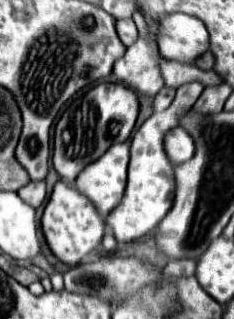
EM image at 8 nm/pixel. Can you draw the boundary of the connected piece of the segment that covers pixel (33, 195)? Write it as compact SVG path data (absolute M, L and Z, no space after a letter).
M32 181L26 187L18 191L18 195L32 207L40 207L46 199L46 183L44 181Z

